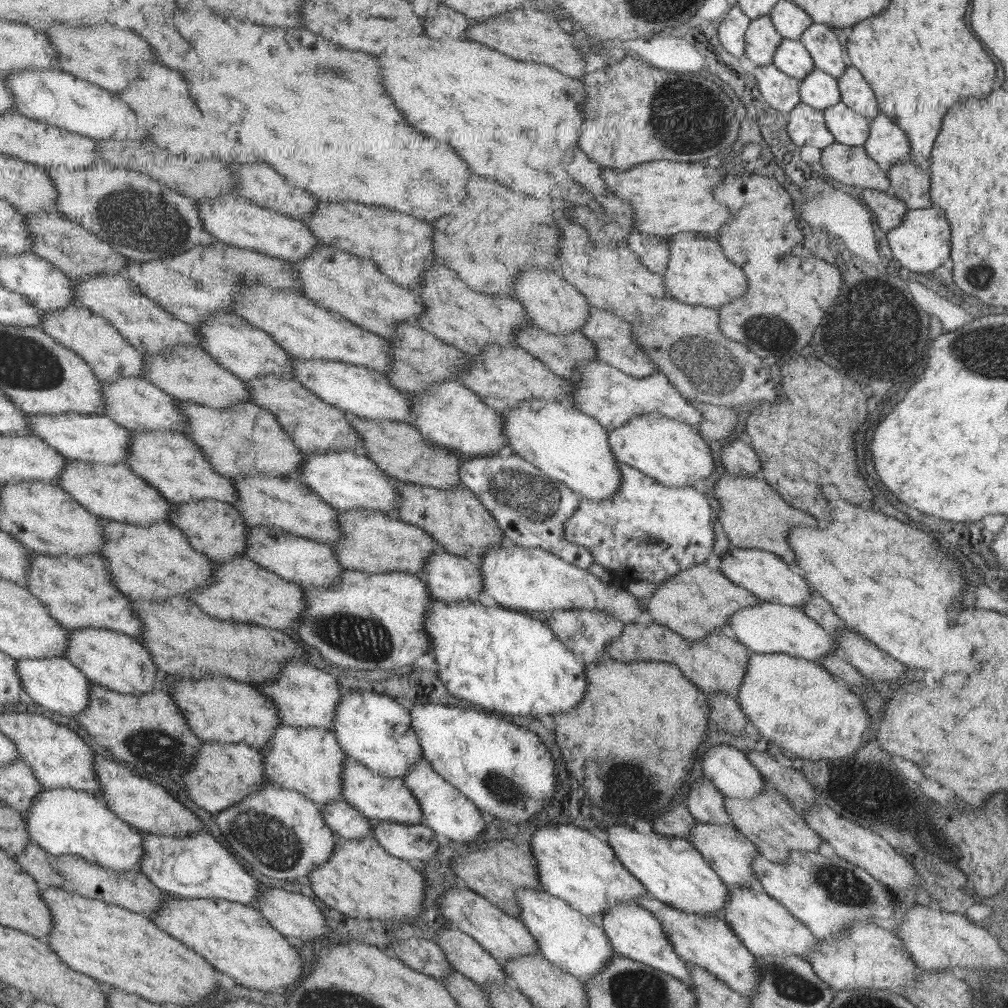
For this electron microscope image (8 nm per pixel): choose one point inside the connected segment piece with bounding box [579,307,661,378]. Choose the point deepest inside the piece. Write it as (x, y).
(612, 337)

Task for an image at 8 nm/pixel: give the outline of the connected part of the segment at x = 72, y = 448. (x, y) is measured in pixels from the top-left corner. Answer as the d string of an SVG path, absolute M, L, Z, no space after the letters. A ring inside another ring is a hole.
M27 414L28 427L33 435L52 446L67 459L94 462L95 464L125 463L130 452L130 434L128 429L119 426L105 415L79 414Z

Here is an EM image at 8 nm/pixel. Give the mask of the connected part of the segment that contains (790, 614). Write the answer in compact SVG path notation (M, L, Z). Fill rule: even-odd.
M761 601L757 605L751 607L743 607L729 617L729 621L724 628L737 641L743 643L749 652L763 654L788 654L797 658L817 662L819 658L823 658L827 652L836 650L836 642L833 637L829 636L819 624L816 624L811 618L805 616L804 612L797 607L785 606L781 604L769 603Z

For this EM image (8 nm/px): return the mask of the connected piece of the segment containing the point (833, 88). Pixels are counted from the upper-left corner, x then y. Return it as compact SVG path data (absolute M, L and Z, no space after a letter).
M814 68L799 81L800 102L814 108L825 110L840 101L836 79Z

